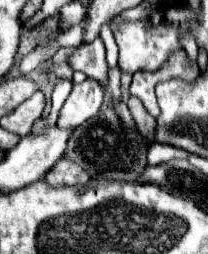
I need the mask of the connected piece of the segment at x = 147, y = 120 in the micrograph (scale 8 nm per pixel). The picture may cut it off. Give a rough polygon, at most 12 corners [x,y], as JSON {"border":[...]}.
{"border":[[138,98],[128,100],[128,108],[150,142],[156,122]]}

